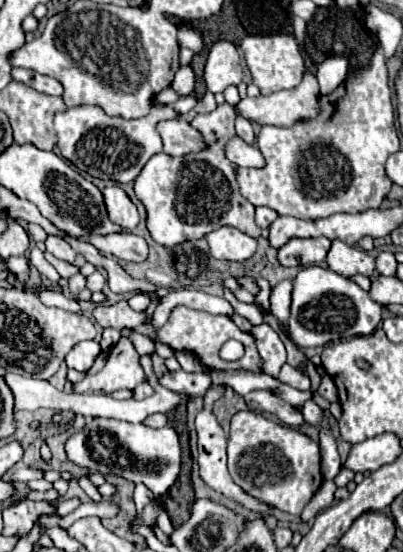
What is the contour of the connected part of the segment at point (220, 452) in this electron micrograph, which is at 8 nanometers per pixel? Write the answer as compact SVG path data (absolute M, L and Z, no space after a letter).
M212 384L212 386L208 388L206 396L204 396L204 410L202 410L202 412L198 414L198 418L196 418L198 452L200 452L200 458L198 458L198 464L200 464L200 476L204 478L204 482L206 482L210 488L214 488L214 490L216 490L216 492L220 492L222 496L230 498L232 502L236 502L236 504L244 506L246 510L254 510L254 512L258 512L258 514L262 514L262 516L268 516L270 506L268 506L268 504L264 504L264 502L258 502L256 498L252 498L250 494L246 494L244 490L240 490L240 488L232 482L232 478L230 478L230 474L228 474L228 468L226 468L226 434L224 434L222 426L218 424L216 416L212 414L212 404L214 404L214 400L218 400L218 398L220 398L220 394L222 394L222 392L224 392L224 388L222 388L222 386Z

